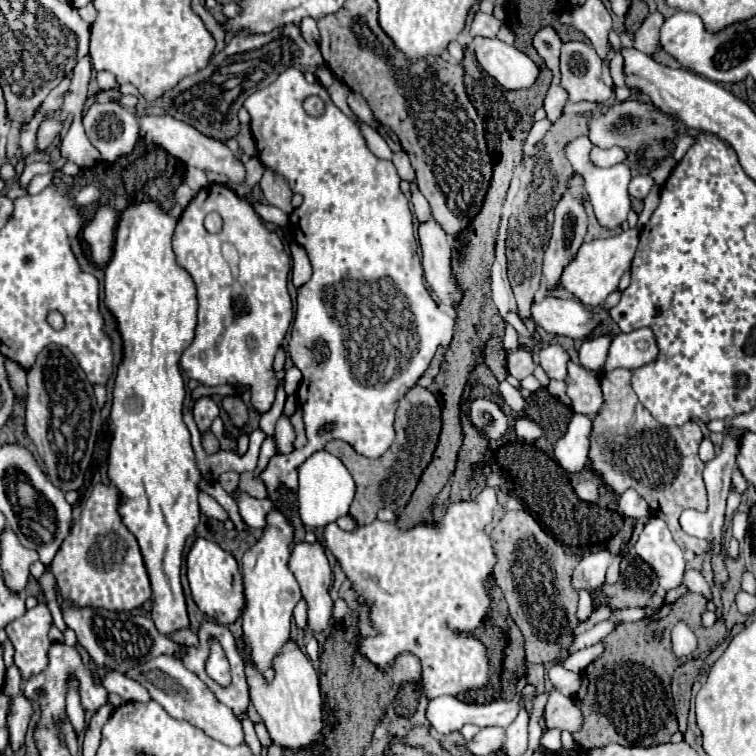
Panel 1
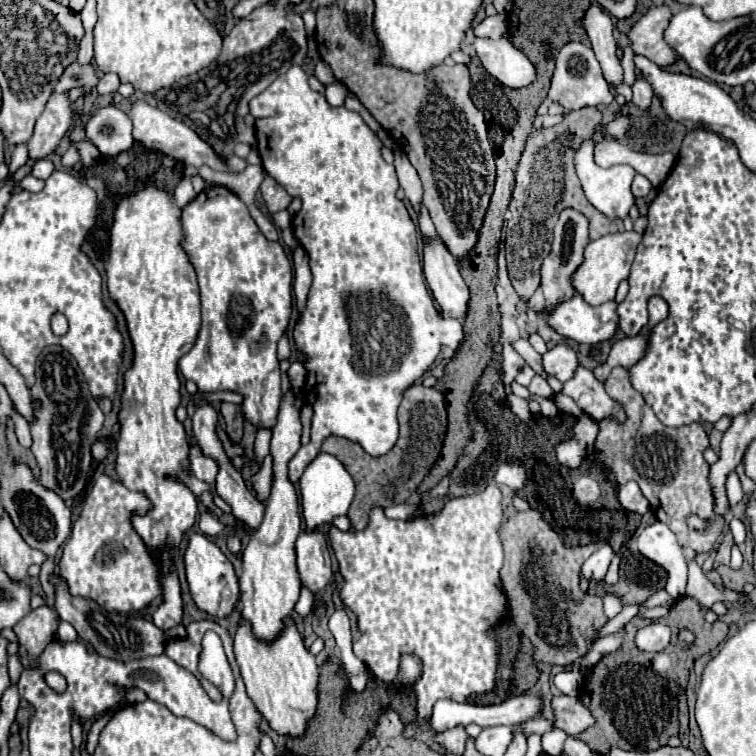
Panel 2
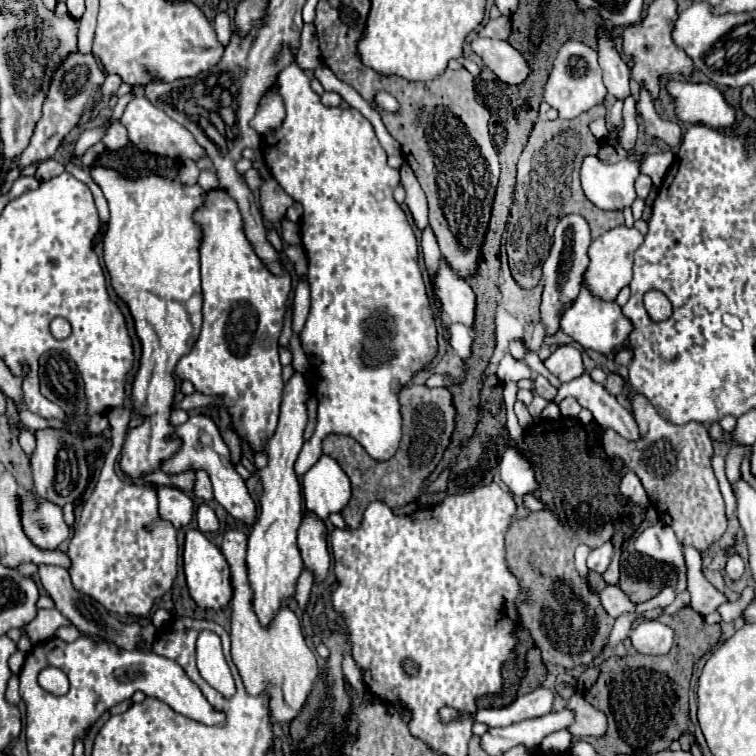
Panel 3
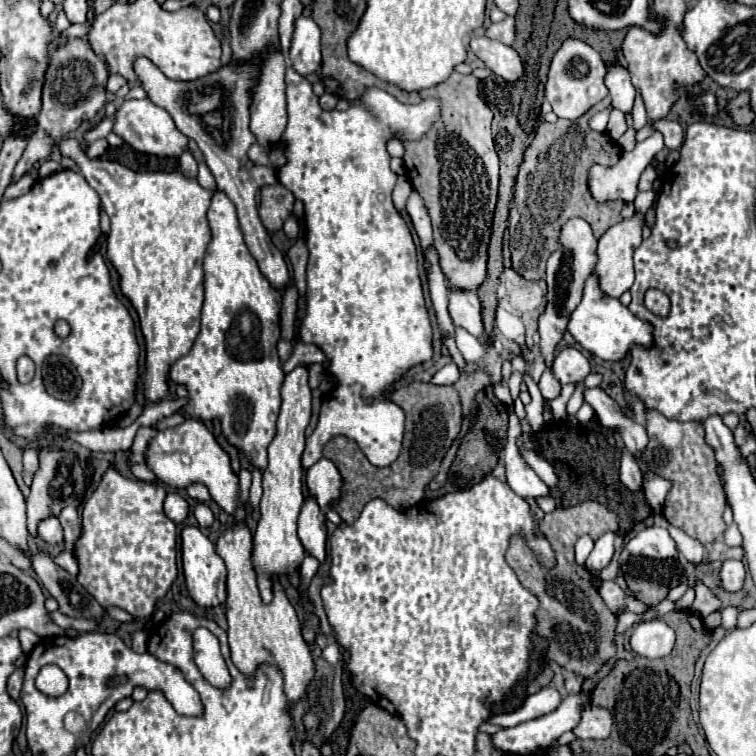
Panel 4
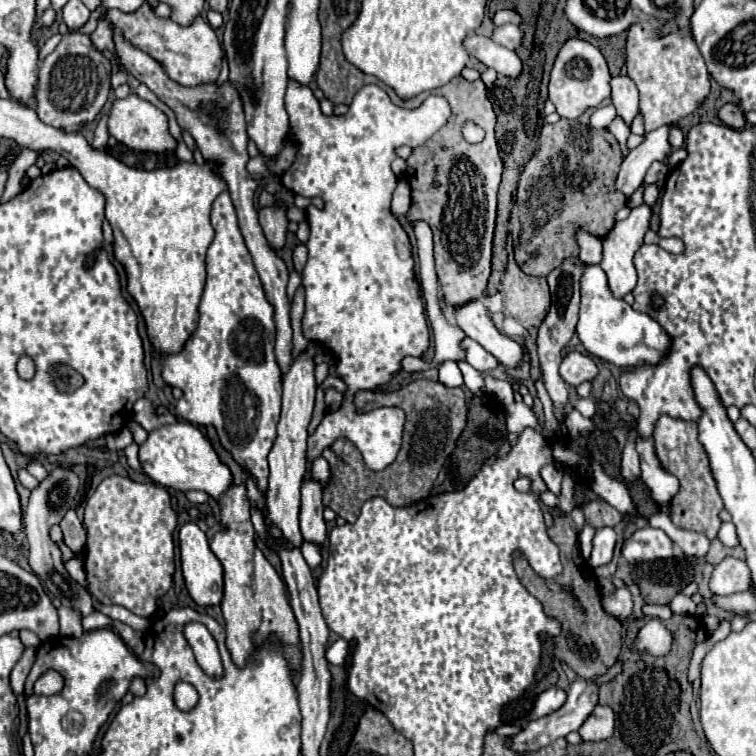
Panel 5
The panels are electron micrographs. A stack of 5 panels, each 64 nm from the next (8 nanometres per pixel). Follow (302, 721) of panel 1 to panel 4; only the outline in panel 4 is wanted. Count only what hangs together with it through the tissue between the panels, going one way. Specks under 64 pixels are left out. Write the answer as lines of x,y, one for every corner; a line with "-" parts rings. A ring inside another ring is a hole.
240,471
240,496
242,496
242,506
236,512
238,526
232,530
222,532
216,552
224,560
228,568
228,600
226,600
226,618
228,618
228,642
230,642
230,652
232,652
232,662
234,666
244,672
244,676
252,676
260,664
280,664
280,672
284,672
284,694
288,700
292,700
292,706
298,704
304,698
304,692
308,690
308,684
312,682
312,676
316,674
316,664
312,658
312,652
308,644
304,644
304,636
300,632
300,620
288,602
284,588
276,582
274,586
274,600
270,604
262,604
258,586
256,586
256,572
250,562
250,548
252,548
252,532
244,524
246,520
246,500
248,500
248,490
250,490
252,475
249,471

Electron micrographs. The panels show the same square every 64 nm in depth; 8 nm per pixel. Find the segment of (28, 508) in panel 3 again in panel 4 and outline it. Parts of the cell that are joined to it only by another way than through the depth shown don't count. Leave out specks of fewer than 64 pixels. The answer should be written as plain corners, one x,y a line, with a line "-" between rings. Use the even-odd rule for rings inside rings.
46,516
44,520
40,520
40,528
38,528
36,536
40,542
44,542
48,546
64,542
64,530
60,526
58,516

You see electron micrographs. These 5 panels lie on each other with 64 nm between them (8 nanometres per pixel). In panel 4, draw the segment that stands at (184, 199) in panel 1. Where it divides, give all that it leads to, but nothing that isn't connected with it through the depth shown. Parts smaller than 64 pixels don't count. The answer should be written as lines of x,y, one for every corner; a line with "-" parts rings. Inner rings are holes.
184,152
180,156
180,170
188,178
194,178
198,174
198,164
196,164
196,160
194,160
194,156
190,152

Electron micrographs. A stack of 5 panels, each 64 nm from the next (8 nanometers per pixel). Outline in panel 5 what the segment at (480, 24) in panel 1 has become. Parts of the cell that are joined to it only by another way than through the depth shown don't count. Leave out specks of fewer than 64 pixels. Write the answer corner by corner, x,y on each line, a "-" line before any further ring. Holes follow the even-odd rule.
504,24
504,26
496,26
492,32
492,40
514,50
520,44
522,38
522,30
516,24

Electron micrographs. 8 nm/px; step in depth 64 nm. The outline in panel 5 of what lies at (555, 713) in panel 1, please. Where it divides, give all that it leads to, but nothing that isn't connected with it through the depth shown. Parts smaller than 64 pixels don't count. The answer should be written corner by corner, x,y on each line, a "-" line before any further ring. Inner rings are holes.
596,706
592,716
580,726
582,740
606,740
614,730
614,712
608,706

